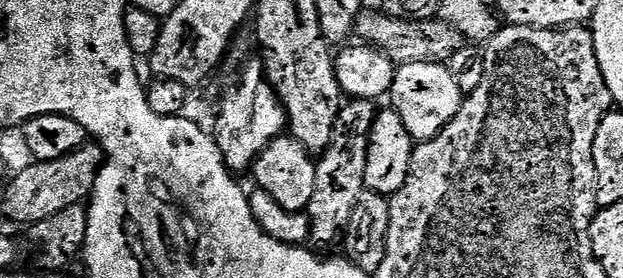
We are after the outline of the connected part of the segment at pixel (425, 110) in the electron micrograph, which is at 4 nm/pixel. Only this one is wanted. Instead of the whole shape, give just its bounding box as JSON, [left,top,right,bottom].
[390,63,466,140]

